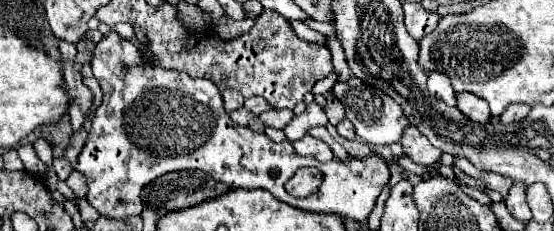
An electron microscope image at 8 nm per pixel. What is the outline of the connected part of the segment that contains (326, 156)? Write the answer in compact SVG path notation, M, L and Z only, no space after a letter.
M303 136L301 140L293 142L293 148L297 150L299 156L311 156L311 158L315 158L315 160L319 160L319 162L329 162L329 160L333 160L331 148L329 148L325 142L317 140L317 138L311 138L311 136Z

